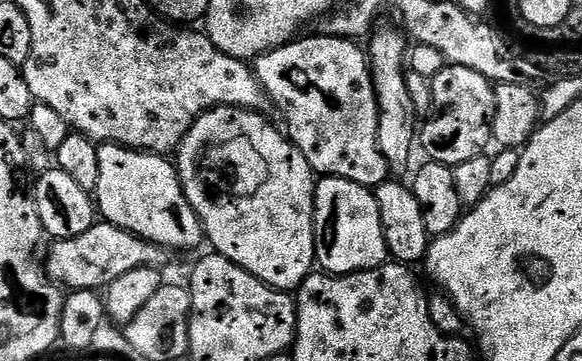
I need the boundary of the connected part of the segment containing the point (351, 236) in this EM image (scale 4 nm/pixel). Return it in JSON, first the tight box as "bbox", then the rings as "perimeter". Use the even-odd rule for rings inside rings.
{"bbox":[314,177,387,275],"perimeter":[[[322,177],[314,187],[314,255],[317,264],[331,275],[359,273],[387,264],[384,227],[380,223],[380,207],[374,198],[374,189],[352,183],[352,179]]]}

